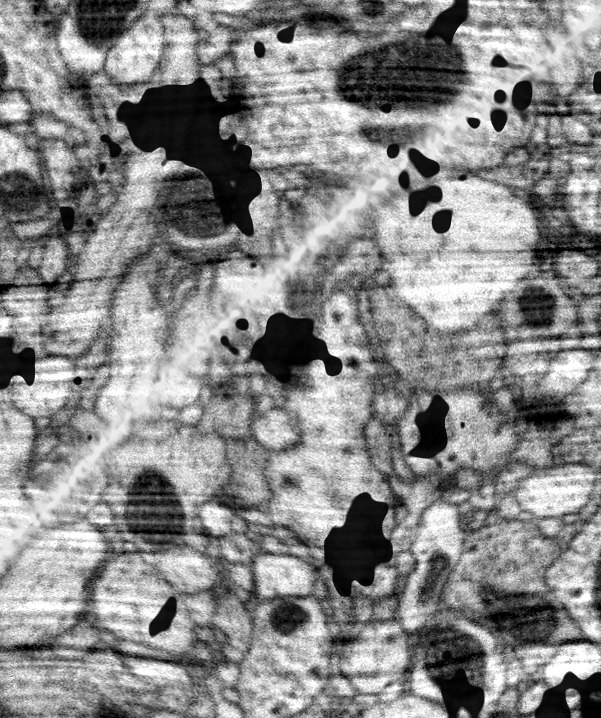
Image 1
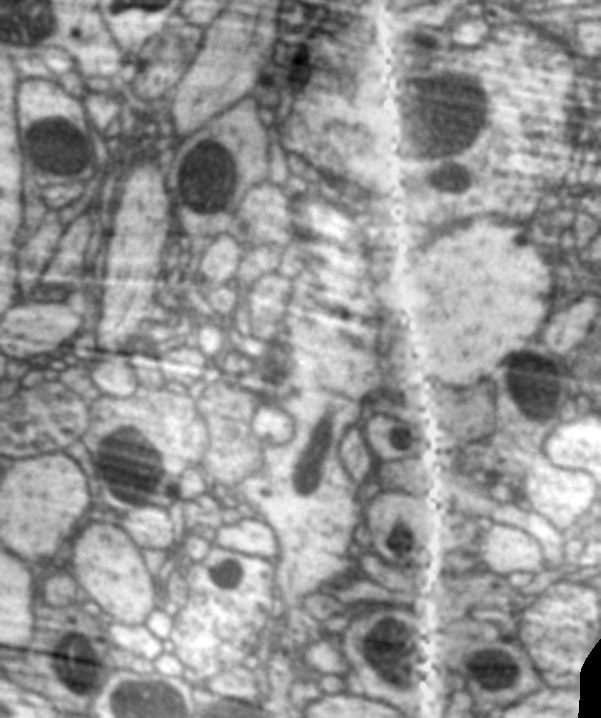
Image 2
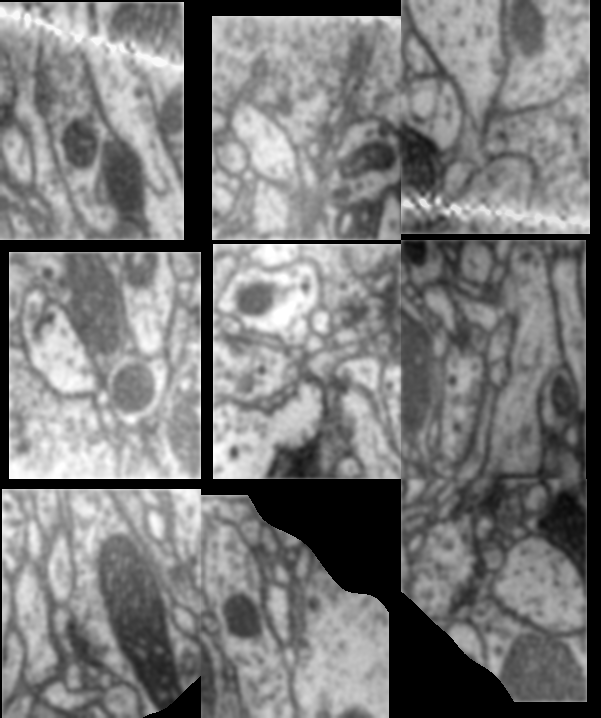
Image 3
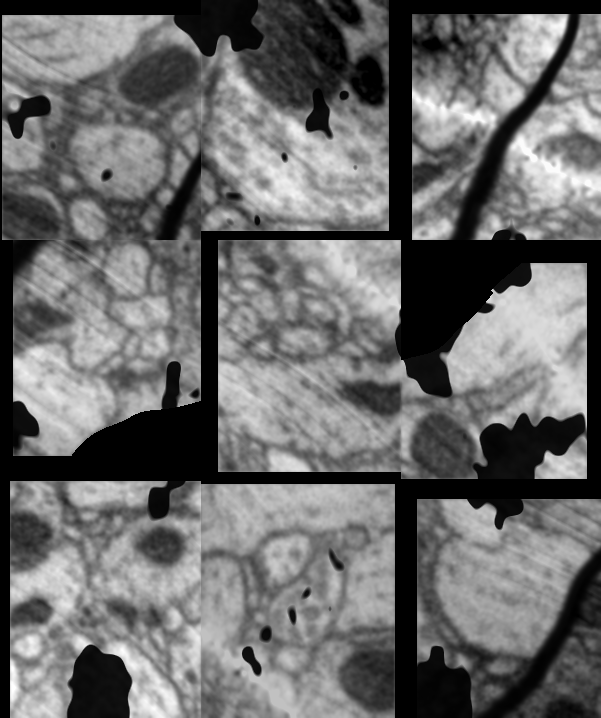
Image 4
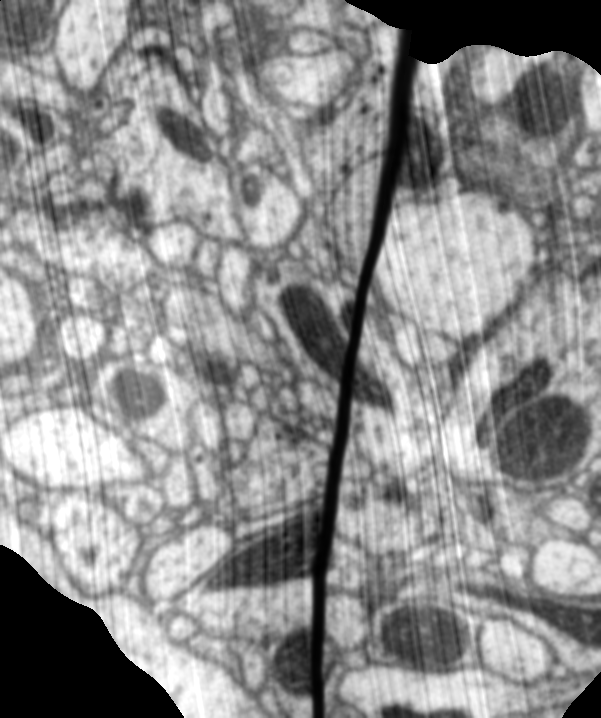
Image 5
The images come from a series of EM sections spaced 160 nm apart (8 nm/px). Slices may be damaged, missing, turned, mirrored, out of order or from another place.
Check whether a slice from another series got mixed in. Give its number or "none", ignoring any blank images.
3

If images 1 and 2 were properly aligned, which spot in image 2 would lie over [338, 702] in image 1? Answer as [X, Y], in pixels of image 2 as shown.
[260, 666]

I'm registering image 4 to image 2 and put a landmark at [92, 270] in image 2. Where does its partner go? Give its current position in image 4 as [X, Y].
[566, 461]

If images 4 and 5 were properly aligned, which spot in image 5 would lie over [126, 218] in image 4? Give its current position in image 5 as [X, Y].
[56, 309]

